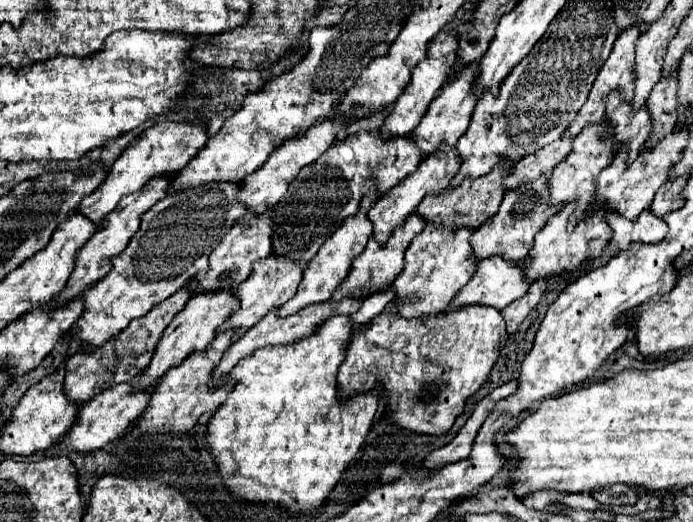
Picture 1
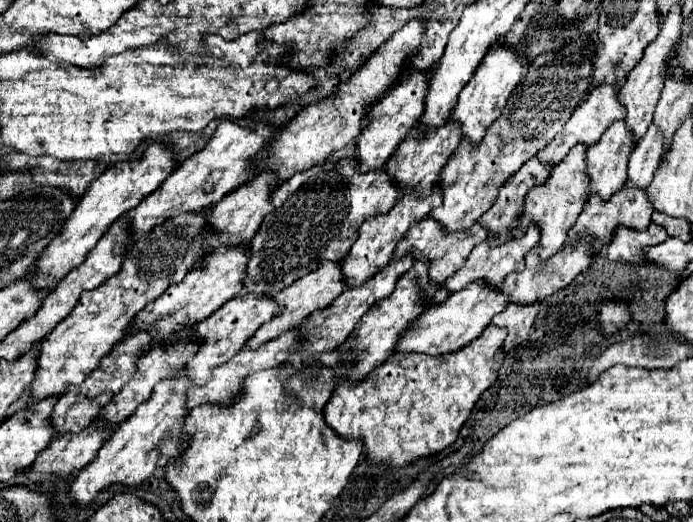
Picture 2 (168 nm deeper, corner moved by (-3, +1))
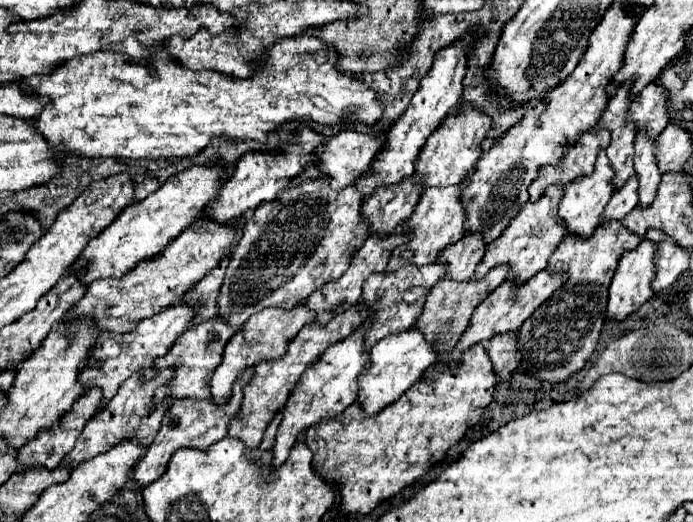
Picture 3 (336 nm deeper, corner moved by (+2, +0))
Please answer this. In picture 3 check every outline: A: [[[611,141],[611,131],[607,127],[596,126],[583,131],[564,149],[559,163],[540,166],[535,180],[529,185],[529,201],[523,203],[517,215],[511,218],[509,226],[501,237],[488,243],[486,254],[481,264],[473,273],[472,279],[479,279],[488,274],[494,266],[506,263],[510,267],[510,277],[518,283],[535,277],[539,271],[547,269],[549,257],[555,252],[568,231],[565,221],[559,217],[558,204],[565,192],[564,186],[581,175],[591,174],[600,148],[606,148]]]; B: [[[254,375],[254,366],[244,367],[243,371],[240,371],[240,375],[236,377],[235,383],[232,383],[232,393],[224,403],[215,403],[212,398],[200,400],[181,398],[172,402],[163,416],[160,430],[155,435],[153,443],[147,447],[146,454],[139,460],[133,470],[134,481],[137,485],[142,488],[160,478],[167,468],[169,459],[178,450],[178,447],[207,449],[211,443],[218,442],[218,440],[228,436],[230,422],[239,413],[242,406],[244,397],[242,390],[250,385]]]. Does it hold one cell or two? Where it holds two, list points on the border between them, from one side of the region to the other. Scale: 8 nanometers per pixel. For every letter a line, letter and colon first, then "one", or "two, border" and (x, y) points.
A: two, border (563, 186), (558, 183), (550, 184), (535, 200), (530, 199)
B: one

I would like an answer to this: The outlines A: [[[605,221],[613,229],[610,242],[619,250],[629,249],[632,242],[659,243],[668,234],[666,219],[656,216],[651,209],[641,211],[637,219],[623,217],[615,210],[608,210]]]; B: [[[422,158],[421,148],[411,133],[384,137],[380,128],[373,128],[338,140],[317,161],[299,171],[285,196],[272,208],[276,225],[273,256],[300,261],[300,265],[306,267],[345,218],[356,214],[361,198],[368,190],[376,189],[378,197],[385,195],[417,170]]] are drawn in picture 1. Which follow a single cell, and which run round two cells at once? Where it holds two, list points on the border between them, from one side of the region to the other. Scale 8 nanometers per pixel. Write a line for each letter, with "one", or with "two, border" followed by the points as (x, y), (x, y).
A: one
B: one

